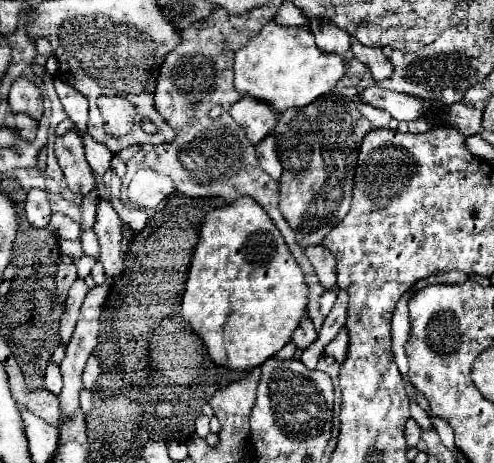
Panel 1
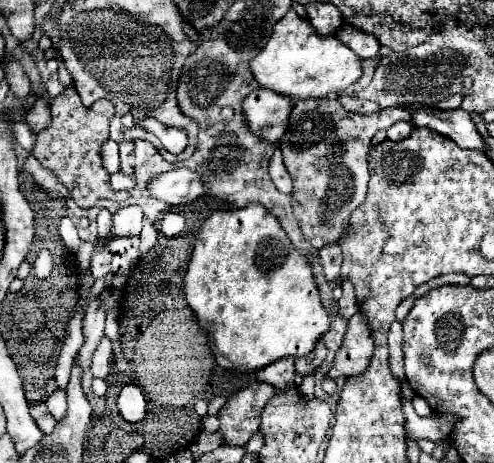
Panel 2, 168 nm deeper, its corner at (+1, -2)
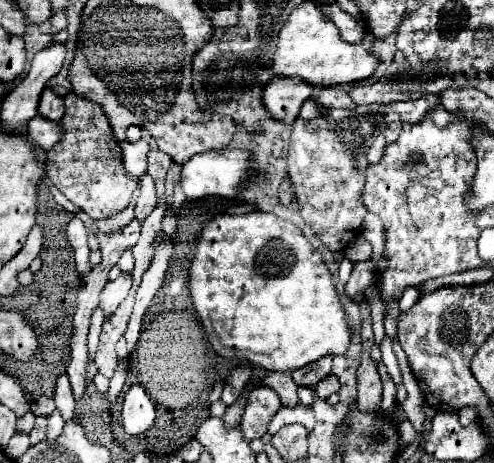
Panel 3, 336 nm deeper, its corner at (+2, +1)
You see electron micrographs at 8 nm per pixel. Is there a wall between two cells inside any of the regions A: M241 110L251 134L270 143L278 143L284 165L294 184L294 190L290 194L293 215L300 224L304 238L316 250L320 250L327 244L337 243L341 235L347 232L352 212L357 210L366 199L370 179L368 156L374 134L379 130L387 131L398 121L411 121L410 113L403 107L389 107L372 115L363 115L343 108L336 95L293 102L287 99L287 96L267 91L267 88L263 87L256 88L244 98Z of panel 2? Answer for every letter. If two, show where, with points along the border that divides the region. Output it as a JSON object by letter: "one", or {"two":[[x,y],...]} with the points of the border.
{"A":{"two":[[294,102],[290,108],[285,130],[278,142]]}}

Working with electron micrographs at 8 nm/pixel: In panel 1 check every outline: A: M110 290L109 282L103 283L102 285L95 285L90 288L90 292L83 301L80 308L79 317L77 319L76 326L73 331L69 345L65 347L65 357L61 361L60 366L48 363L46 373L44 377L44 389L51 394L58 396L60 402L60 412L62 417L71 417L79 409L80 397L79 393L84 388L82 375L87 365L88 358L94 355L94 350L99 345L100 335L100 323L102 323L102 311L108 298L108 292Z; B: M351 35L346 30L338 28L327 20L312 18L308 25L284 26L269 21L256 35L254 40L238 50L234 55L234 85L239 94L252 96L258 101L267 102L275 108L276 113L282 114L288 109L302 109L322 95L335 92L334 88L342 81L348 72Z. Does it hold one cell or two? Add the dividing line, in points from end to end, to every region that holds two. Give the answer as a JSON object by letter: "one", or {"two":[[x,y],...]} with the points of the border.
{"A":{"two":[[59,366],[62,386],[58,395]]},"B":{"two":[[308,24],[315,42],[322,50],[341,54],[347,58]]}}

